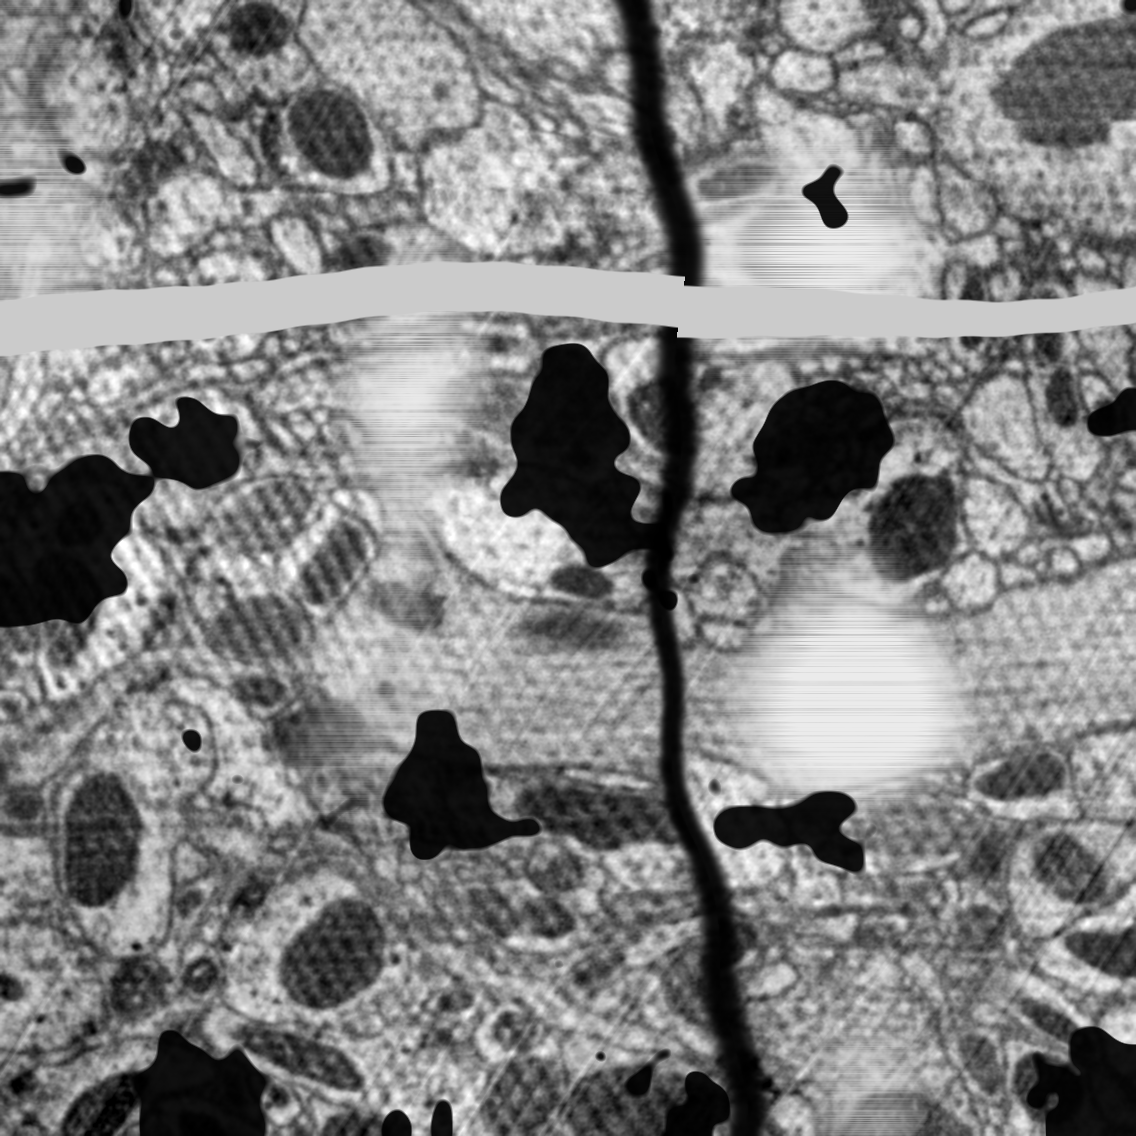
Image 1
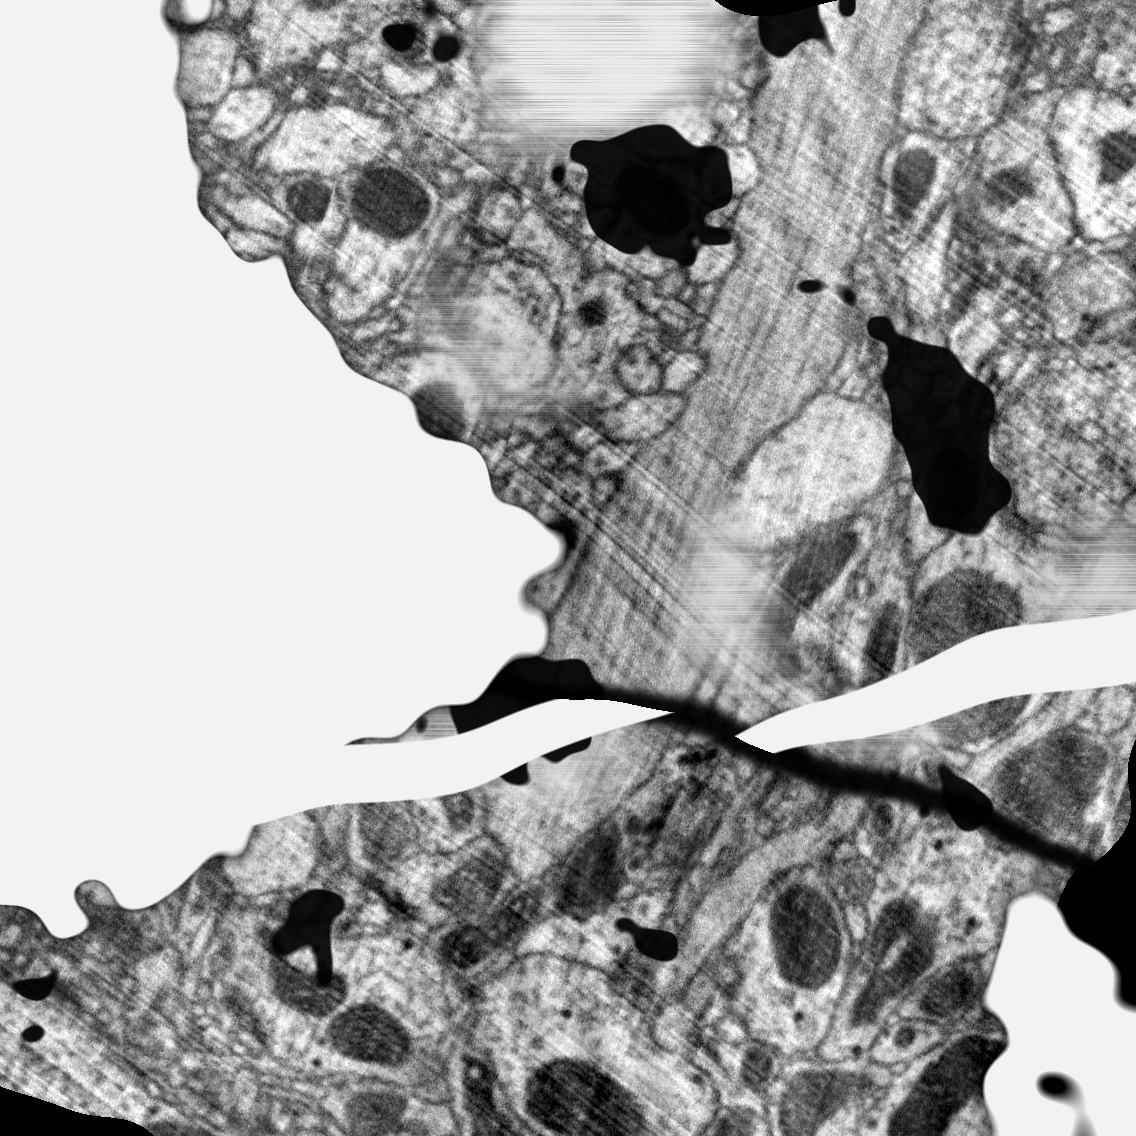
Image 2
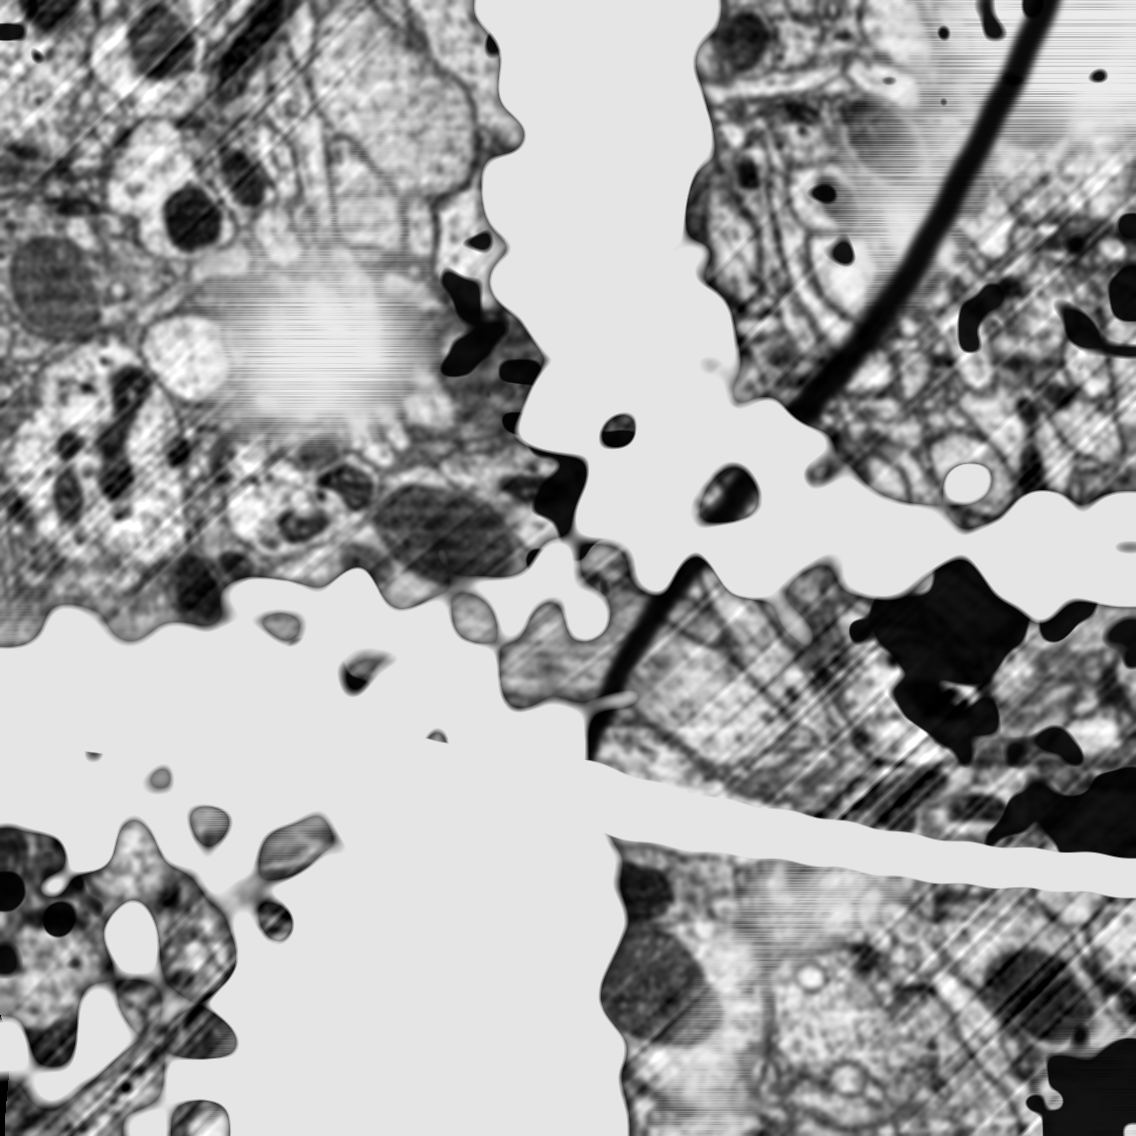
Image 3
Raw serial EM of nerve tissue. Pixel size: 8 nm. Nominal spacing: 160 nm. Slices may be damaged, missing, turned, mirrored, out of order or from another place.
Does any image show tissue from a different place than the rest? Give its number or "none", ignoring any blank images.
none

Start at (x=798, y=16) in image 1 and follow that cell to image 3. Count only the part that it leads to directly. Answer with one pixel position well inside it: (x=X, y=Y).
(x=894, y=25)

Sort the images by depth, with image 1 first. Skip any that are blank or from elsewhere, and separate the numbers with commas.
1, 2, 3

